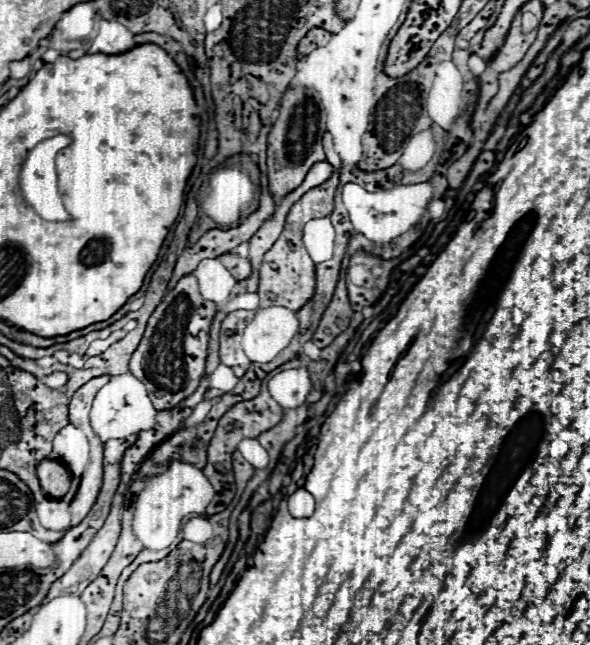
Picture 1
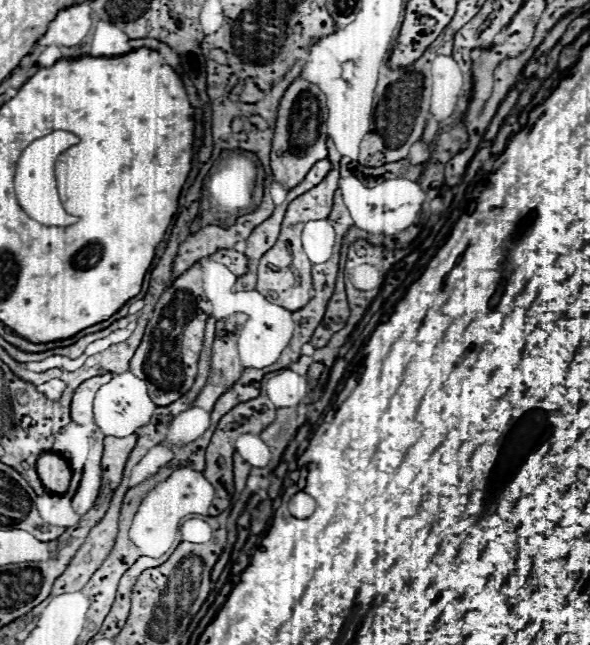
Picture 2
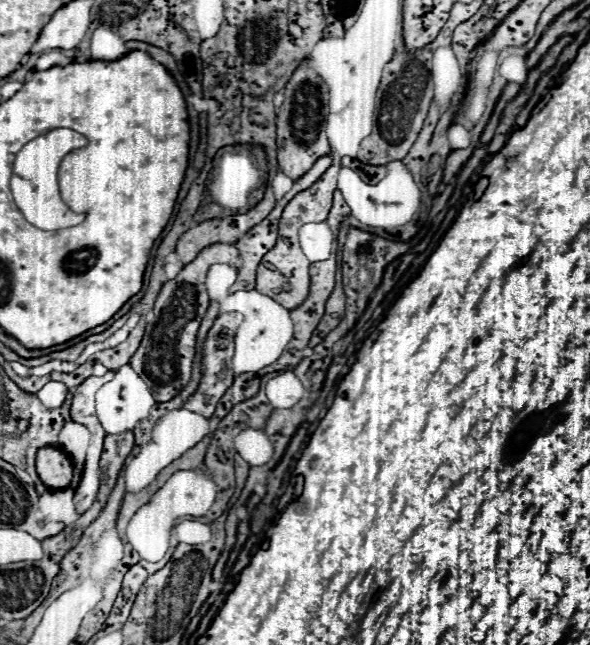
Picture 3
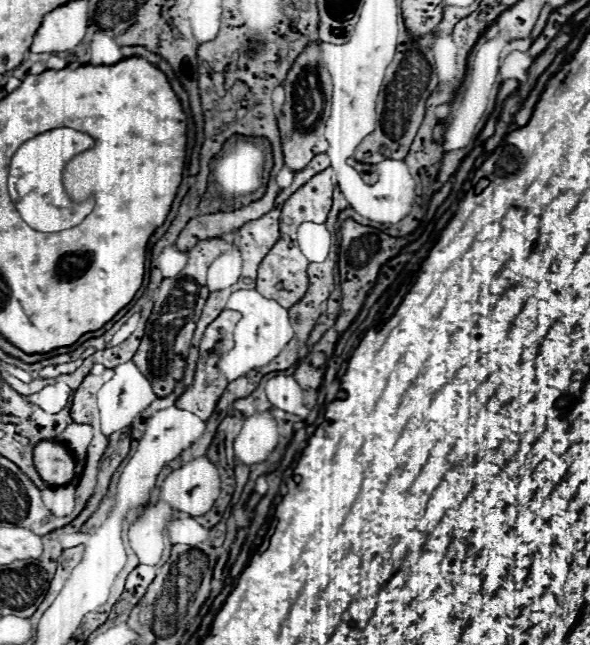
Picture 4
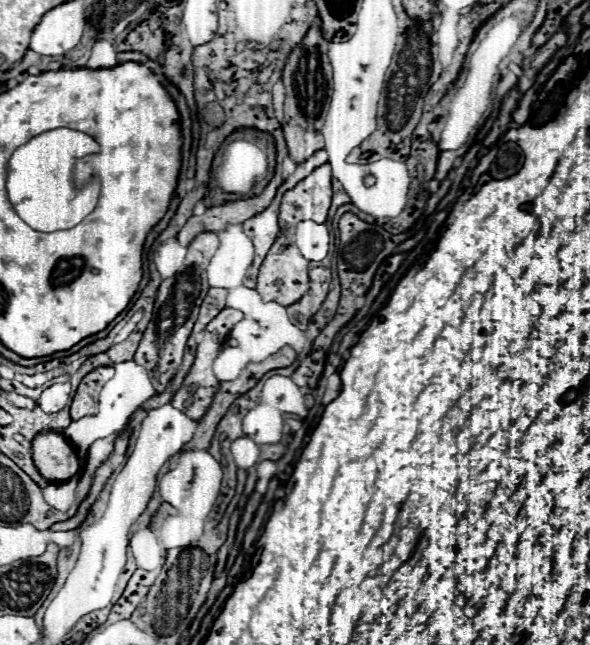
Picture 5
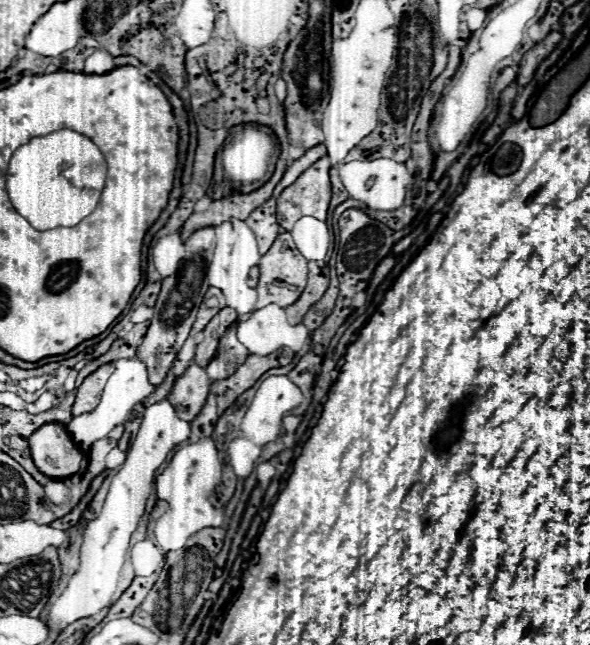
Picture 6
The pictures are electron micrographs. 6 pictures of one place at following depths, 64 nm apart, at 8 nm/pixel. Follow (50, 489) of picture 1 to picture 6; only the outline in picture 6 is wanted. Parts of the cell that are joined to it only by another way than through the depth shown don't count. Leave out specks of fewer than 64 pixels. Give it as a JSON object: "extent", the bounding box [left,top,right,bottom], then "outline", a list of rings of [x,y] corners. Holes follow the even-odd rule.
{"extent":[28,422,84,478],"outline":[[[58,422],[40,426],[28,442],[36,468],[50,478],[66,478],[76,474],[84,460],[66,426]]]}

